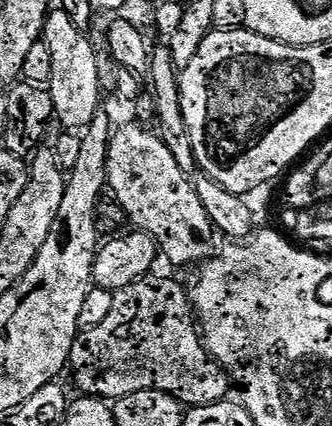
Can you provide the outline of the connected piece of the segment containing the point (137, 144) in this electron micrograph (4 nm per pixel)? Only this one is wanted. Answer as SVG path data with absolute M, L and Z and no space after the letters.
M128 123L113 132L107 148L106 185L109 192L114 192L119 207L130 216L130 225L135 230L147 233L155 241L163 258L166 256L174 265L194 267L206 260L206 244L216 237L216 230L197 195L195 182L180 169L175 156L168 151L159 134L151 131L136 123Z

